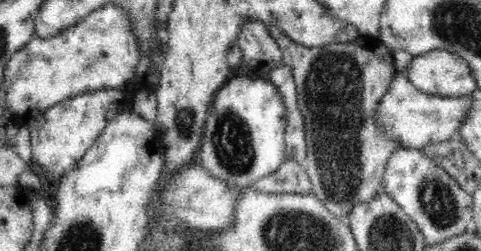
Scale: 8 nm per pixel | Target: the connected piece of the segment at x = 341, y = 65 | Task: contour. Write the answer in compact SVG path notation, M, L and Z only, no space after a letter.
M277 24L270 26L269 33L279 44L282 63L291 70L294 77L297 104L304 116L308 146L304 166L312 183L310 193L336 218L346 220L355 203L368 202L379 194L388 159L400 149L400 143L384 137L376 125L376 111L382 95L388 90L397 71L394 69L392 51L379 38L359 36L355 41L308 47L294 42Z

